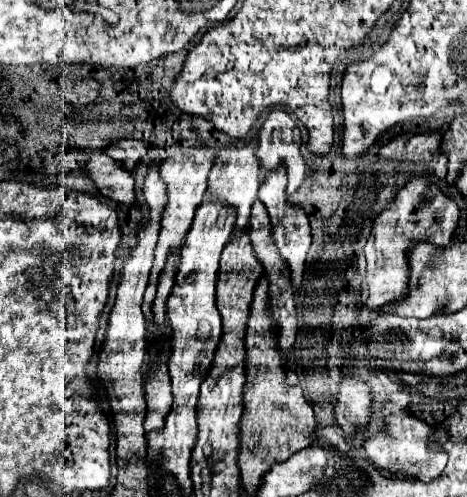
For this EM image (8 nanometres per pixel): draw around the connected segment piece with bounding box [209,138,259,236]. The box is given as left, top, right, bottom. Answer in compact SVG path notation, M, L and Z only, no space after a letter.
M253 138L247 146L243 146L239 150L221 150L211 168L211 174L209 174L209 192L219 196L223 202L227 202L229 206L233 206L237 210L235 236L239 236L247 228L251 206L257 200L259 160L255 160L255 146L257 146L257 138Z

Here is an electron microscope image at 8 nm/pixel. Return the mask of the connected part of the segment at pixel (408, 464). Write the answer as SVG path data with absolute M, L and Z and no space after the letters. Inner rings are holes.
M405 412L403 416L391 416L391 418L387 418L387 422L391 424L389 426L389 436L377 434L369 442L365 442L363 448L367 452L367 458L375 466L389 470L391 474L403 472L403 474L415 476L417 480L437 478L447 464L447 454L443 450L431 450L429 452L429 436L433 432L433 426L425 424L421 418L415 418L411 412ZM397 424L401 424L401 426L397 426Z

